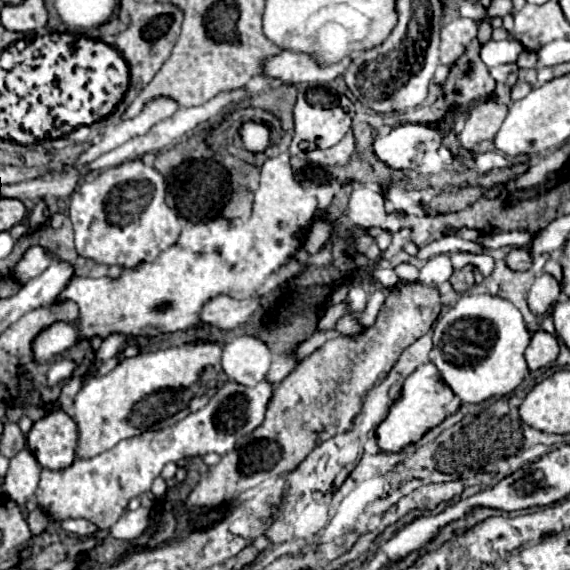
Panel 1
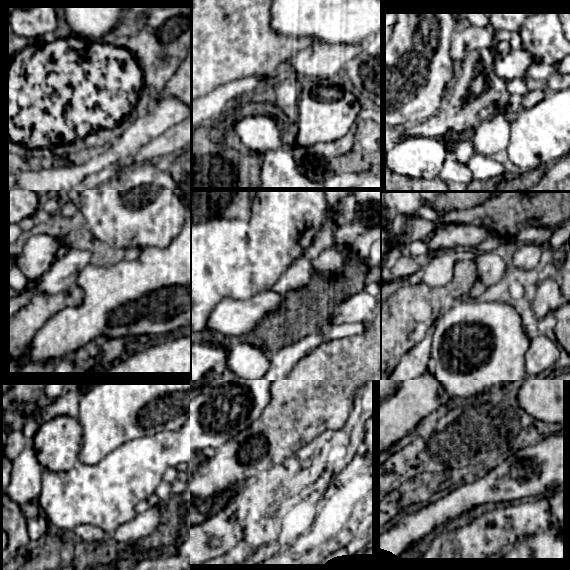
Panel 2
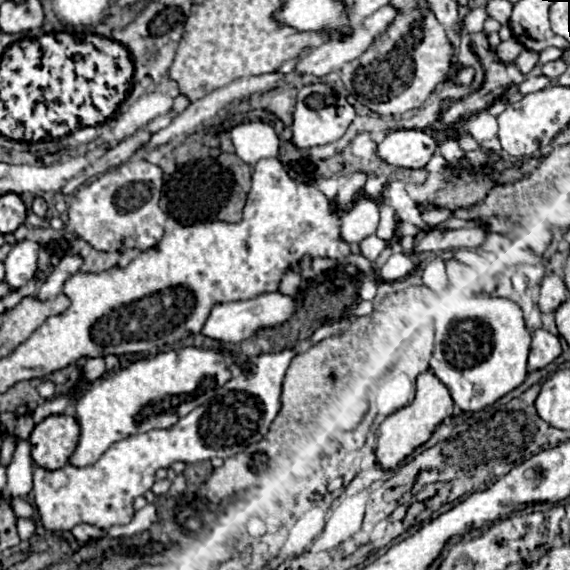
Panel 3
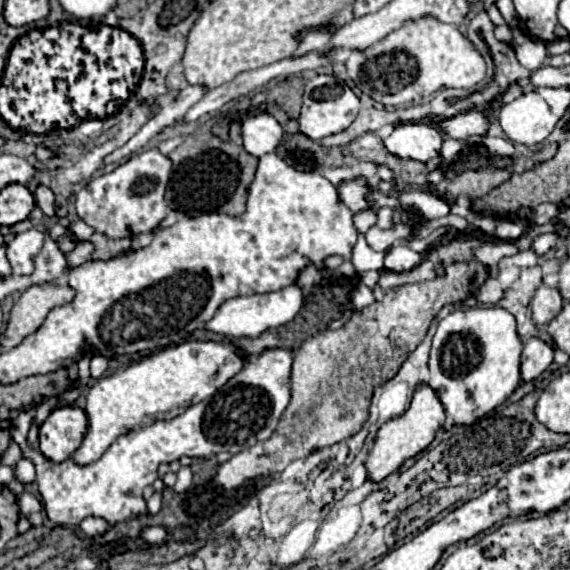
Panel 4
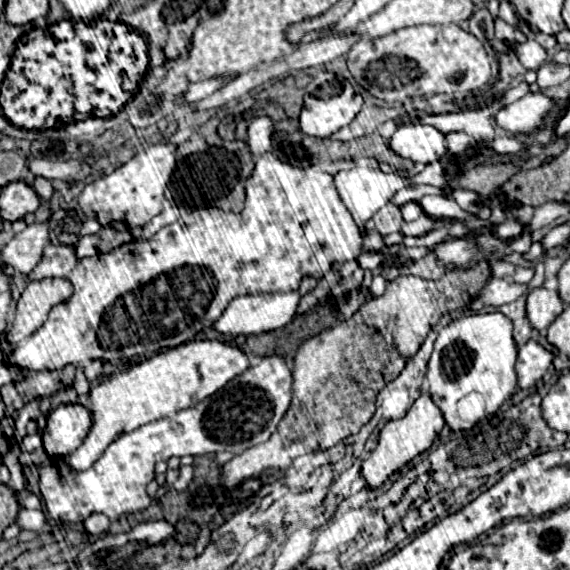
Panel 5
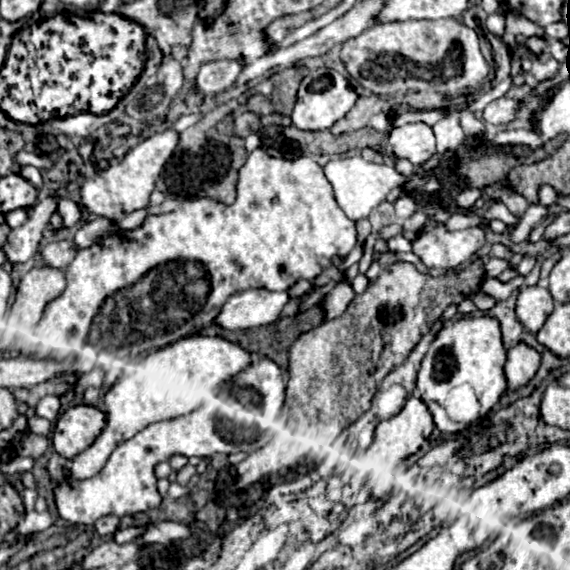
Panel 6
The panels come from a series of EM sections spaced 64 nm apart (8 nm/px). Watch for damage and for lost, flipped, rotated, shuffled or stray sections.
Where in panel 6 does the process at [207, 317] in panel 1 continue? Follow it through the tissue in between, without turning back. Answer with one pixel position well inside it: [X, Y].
[249, 310]

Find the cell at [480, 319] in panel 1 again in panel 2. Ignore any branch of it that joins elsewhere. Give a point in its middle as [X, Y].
[479, 348]

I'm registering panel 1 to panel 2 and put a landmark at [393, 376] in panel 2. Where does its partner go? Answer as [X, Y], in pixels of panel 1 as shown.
[392, 374]

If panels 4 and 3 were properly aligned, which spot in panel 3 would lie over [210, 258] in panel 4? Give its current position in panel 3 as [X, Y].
[205, 263]

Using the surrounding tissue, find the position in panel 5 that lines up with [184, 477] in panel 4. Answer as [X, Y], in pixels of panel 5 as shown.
[184, 477]

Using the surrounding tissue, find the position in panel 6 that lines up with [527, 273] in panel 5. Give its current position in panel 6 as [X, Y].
[519, 270]

